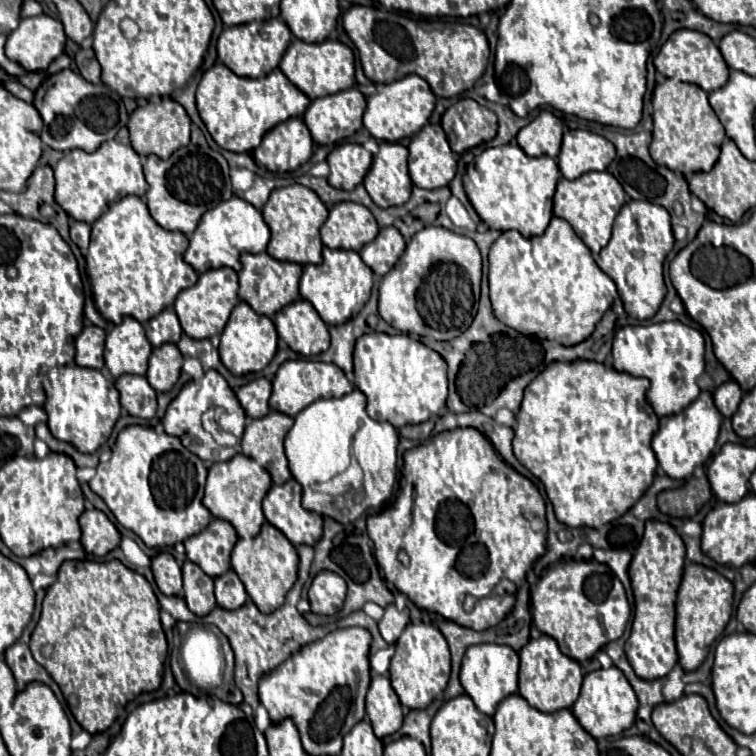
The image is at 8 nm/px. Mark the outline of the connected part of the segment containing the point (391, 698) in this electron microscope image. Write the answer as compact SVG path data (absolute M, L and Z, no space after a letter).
M386 677L371 679L370 689L366 695L366 713L374 735L378 739L396 733L402 727L402 707L398 695L394 693L390 681Z

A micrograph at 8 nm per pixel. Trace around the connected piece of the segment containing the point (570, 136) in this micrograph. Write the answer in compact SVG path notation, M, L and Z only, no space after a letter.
M576 129L566 131L562 137L558 167L566 179L574 179L588 171L606 171L614 157L616 149L608 139L584 129Z

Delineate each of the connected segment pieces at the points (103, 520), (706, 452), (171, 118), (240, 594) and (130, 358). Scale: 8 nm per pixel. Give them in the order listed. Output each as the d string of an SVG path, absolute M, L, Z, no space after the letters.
M86 509L80 515L80 527L82 527L82 545L86 553L104 557L112 549L120 545L120 533L112 525L112 521L98 509Z
M702 391L700 397L694 403L690 403L682 413L662 417L660 429L652 439L652 449L664 473L672 479L686 479L698 465L704 465L716 445L720 423L722 415L718 413L718 409L714 409L714 401L708 391Z
M162 99L160 103L148 103L146 107L138 107L128 121L130 145L140 155L158 155L160 159L168 159L176 149L186 147L190 141L190 119L184 107L172 99Z
M232 569L214 579L214 595L216 595L218 605L226 611L234 611L234 609L242 607L248 599L242 581L238 579L238 575Z
M124 317L108 337L104 347L104 365L114 379L122 375L146 375L152 345L138 321Z

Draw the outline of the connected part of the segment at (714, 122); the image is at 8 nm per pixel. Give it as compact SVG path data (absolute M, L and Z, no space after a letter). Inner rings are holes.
M666 79L664 83L656 85L652 107L654 139L650 143L650 155L654 161L672 171L680 171L686 177L698 171L710 171L720 157L720 145L726 135L722 123L708 103L708 93L692 83Z

